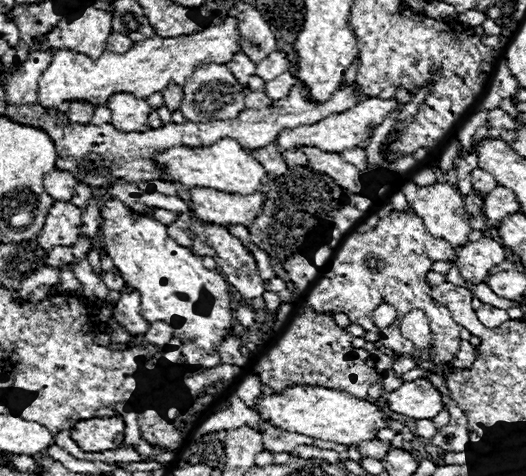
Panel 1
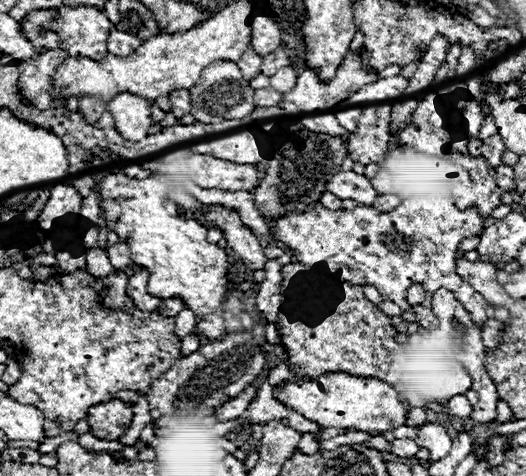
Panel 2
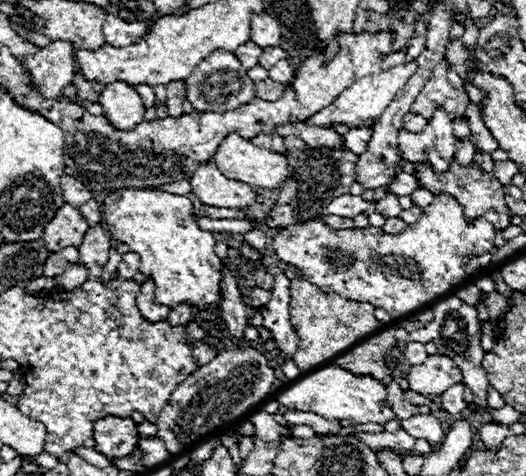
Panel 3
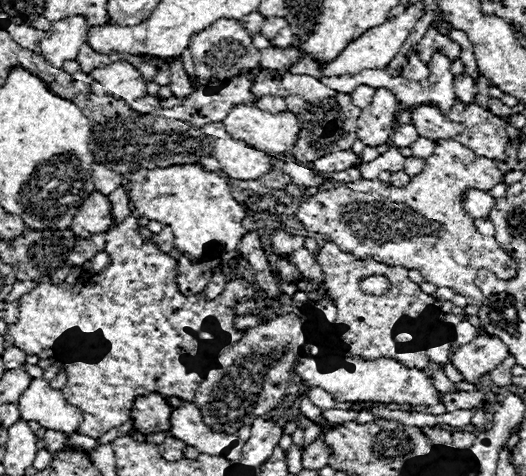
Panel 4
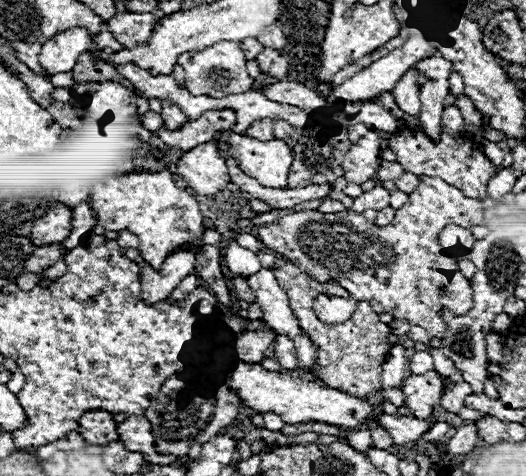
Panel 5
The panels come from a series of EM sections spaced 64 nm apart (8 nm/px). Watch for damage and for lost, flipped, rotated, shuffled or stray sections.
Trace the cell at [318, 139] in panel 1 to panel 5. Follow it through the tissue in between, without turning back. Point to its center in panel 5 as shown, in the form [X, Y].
[381, 76]

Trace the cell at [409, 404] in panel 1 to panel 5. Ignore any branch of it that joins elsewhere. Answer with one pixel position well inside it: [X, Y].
[423, 392]

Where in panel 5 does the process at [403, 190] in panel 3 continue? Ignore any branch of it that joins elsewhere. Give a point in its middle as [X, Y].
[390, 171]

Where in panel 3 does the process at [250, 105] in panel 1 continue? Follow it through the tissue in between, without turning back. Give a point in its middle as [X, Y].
[269, 90]

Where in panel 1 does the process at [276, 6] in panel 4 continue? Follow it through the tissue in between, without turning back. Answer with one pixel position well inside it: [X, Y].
[257, 40]

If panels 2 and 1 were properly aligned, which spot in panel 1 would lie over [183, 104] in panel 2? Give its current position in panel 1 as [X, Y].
[175, 102]

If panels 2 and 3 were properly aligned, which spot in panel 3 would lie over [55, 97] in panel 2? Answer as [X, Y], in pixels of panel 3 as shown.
[53, 90]

